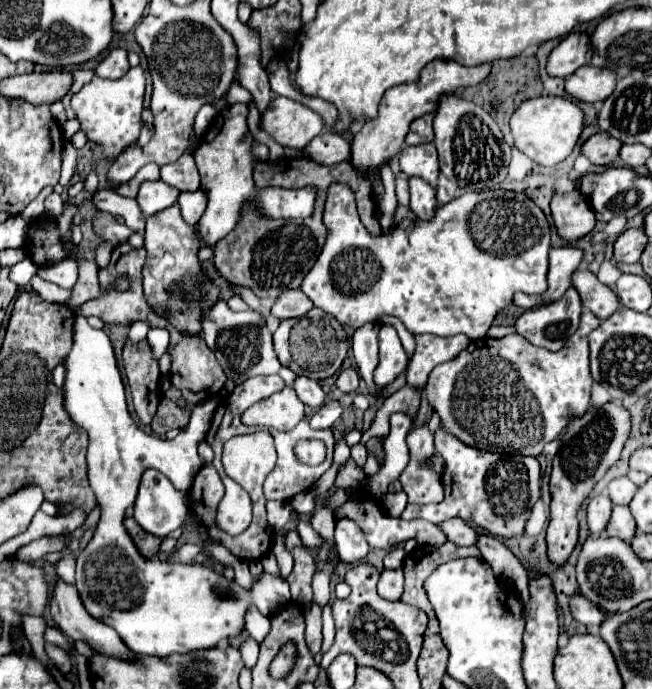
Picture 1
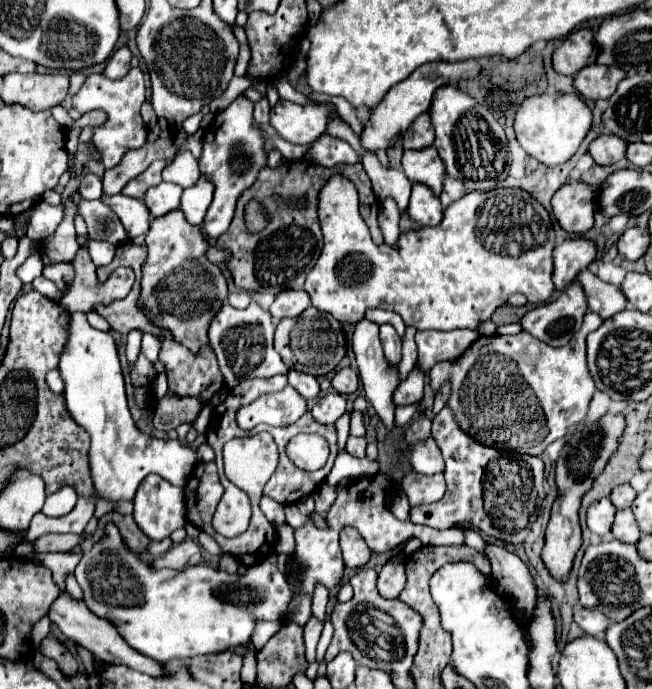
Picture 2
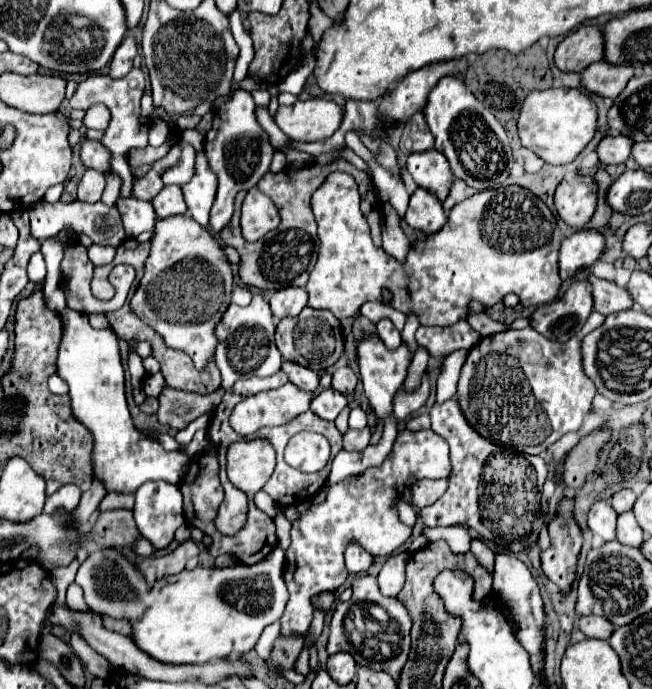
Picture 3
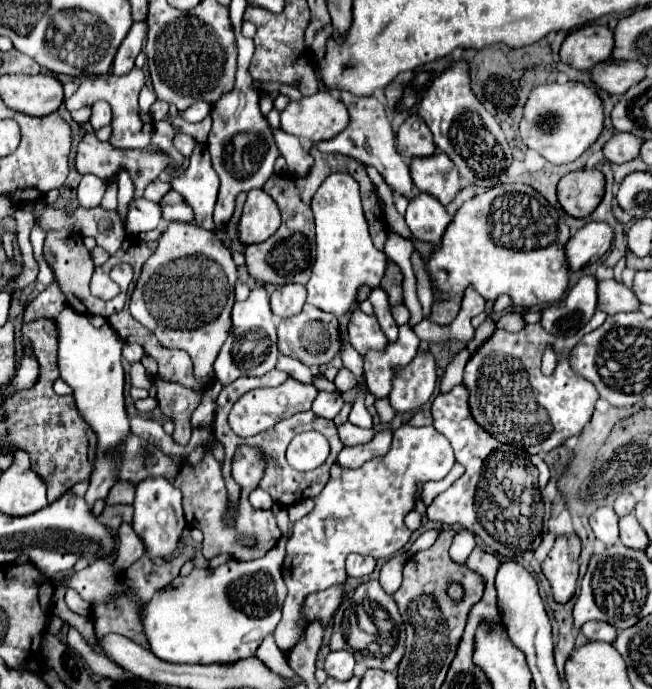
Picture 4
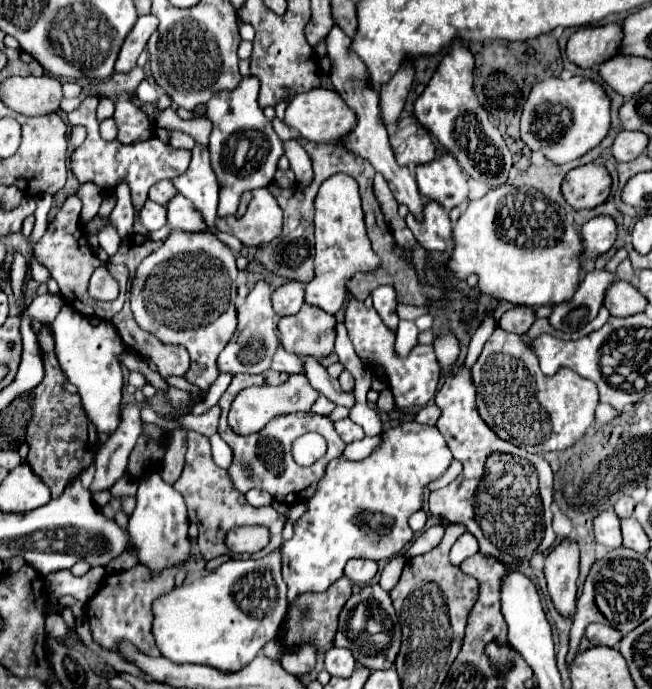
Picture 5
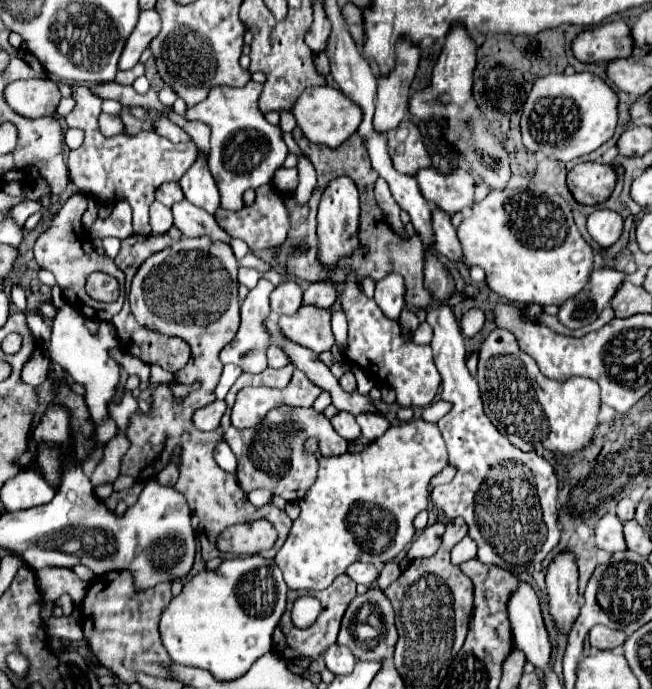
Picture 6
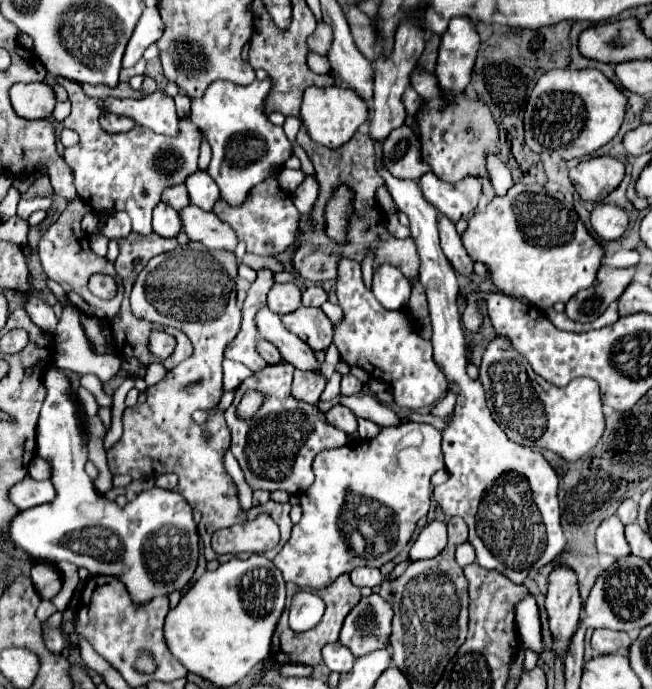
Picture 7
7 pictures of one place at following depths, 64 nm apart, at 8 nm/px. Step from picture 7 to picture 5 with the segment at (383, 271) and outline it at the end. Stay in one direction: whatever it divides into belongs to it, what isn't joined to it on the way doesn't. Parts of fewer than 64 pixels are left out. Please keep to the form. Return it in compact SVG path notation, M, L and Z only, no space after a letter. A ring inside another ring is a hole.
M384 284L384 286L378 286L374 292L372 292L372 300L374 300L374 308L378 310L378 314L382 316L384 324L392 330L396 330L398 326L398 314L396 314L396 306L398 306L398 300L396 300L396 288L392 284Z

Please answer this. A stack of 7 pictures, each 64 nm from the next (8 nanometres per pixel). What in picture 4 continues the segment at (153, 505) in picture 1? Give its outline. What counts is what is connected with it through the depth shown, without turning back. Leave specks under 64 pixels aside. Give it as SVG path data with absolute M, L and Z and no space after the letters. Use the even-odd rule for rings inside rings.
M148 476L138 484L138 494L134 500L134 520L132 520L134 532L140 536L144 542L146 554L156 560L156 558L172 558L178 544L180 536L186 528L184 520L184 510L182 510L182 494L162 476Z

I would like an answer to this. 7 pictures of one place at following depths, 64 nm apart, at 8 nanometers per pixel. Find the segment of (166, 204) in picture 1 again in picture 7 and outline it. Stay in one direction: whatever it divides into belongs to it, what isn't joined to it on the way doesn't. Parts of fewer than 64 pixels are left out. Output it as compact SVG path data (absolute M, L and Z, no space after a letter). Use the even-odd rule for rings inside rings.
M190 204L188 208L180 210L184 232L194 242L202 242L210 250L228 250L234 252L238 238L232 228L228 228L226 222L222 222L214 212L196 208Z

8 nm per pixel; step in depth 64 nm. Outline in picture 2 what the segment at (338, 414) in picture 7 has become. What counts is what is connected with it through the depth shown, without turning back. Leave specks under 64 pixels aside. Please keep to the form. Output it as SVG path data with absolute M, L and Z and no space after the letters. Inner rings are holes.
M348 436L348 442L346 442L346 452L352 452L352 456L364 456L366 452L366 436Z

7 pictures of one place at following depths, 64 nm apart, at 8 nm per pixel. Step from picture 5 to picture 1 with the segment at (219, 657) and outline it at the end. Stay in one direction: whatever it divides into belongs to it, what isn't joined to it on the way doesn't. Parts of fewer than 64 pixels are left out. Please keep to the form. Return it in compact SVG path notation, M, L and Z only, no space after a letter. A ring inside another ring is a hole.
M76 316L74 320L74 344L64 358L64 368L64 406L70 418L90 436L88 480L102 508L96 534L76 560L76 588L86 610L112 626L132 652L164 658L170 654L216 648L220 642L240 636L250 606L256 606L264 616L276 614L286 606L290 602L290 590L288 582L280 576L262 572L252 582L250 590L244 590L238 582L202 564L146 560L136 552L128 532L124 532L124 512L134 504L138 482L148 468L156 468L178 490L188 492L196 472L202 468L196 448L210 428L218 400L212 398L204 400L204 404L196 404L188 428L174 440L148 436L134 424L126 408L124 384L110 338L102 330L94 330L84 316Z

